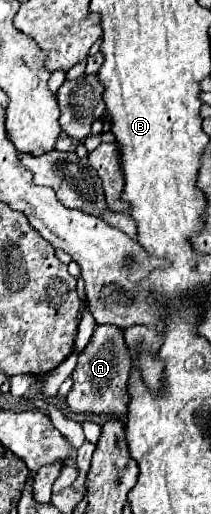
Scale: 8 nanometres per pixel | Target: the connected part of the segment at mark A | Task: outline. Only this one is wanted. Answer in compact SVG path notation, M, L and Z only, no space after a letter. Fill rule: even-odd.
M97 325L95 333L85 347L83 353L79 353L77 369L73 371L73 389L67 395L67 407L73 413L95 413L95 415L125 415L129 405L129 391L127 381L131 373L133 361L129 355L129 349L125 347L125 341L121 339L121 329L113 325Z

